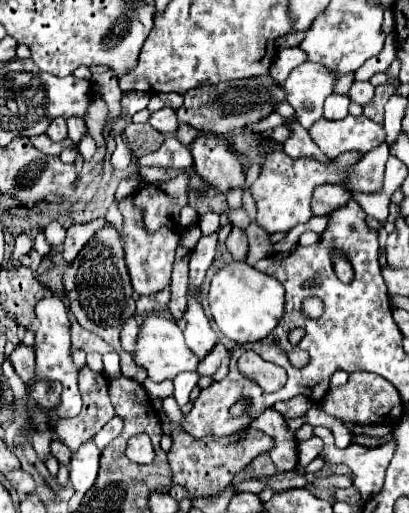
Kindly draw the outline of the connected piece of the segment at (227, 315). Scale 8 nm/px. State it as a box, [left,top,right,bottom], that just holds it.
[209,261,283,343]

